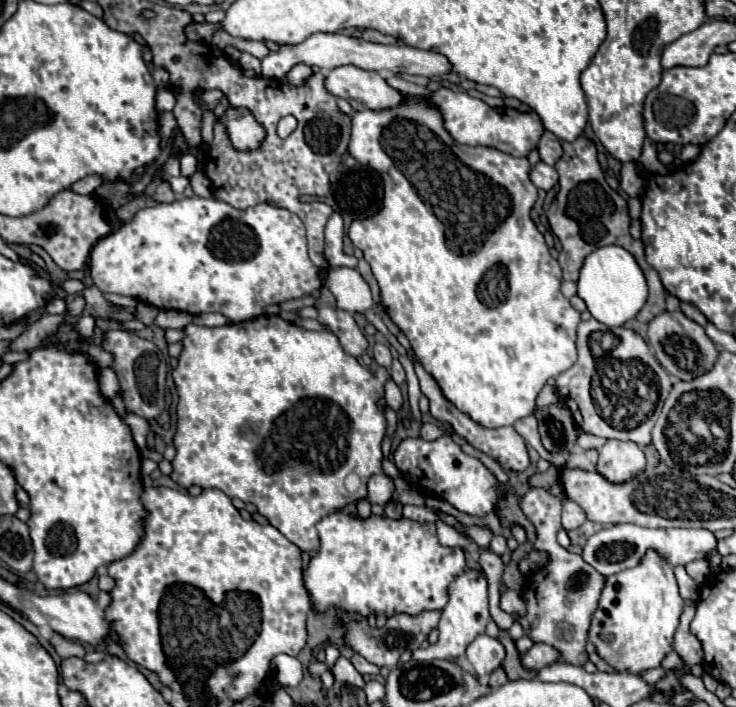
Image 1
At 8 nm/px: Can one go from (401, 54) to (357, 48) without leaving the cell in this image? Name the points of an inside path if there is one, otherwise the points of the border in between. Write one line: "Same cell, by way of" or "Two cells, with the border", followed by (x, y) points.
Same cell, by way of (379, 51)

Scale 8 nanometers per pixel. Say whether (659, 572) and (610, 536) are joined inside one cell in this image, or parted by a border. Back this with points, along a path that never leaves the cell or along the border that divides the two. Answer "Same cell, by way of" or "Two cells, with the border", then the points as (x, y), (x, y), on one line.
Two cells, with the border (606, 578), (619, 574), (621, 571), (638, 567), (646, 557), (647, 551), (650, 550), (656, 552), (664, 562), (667, 562), (674, 568)

